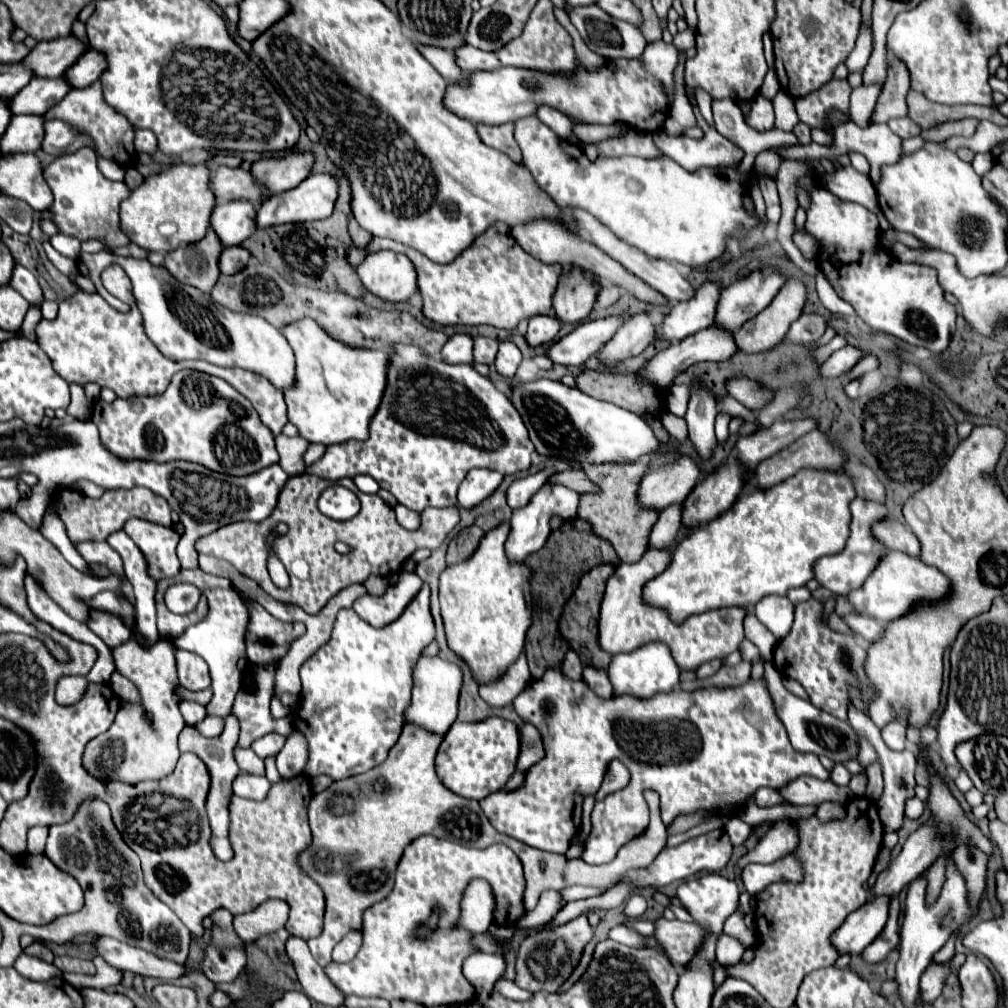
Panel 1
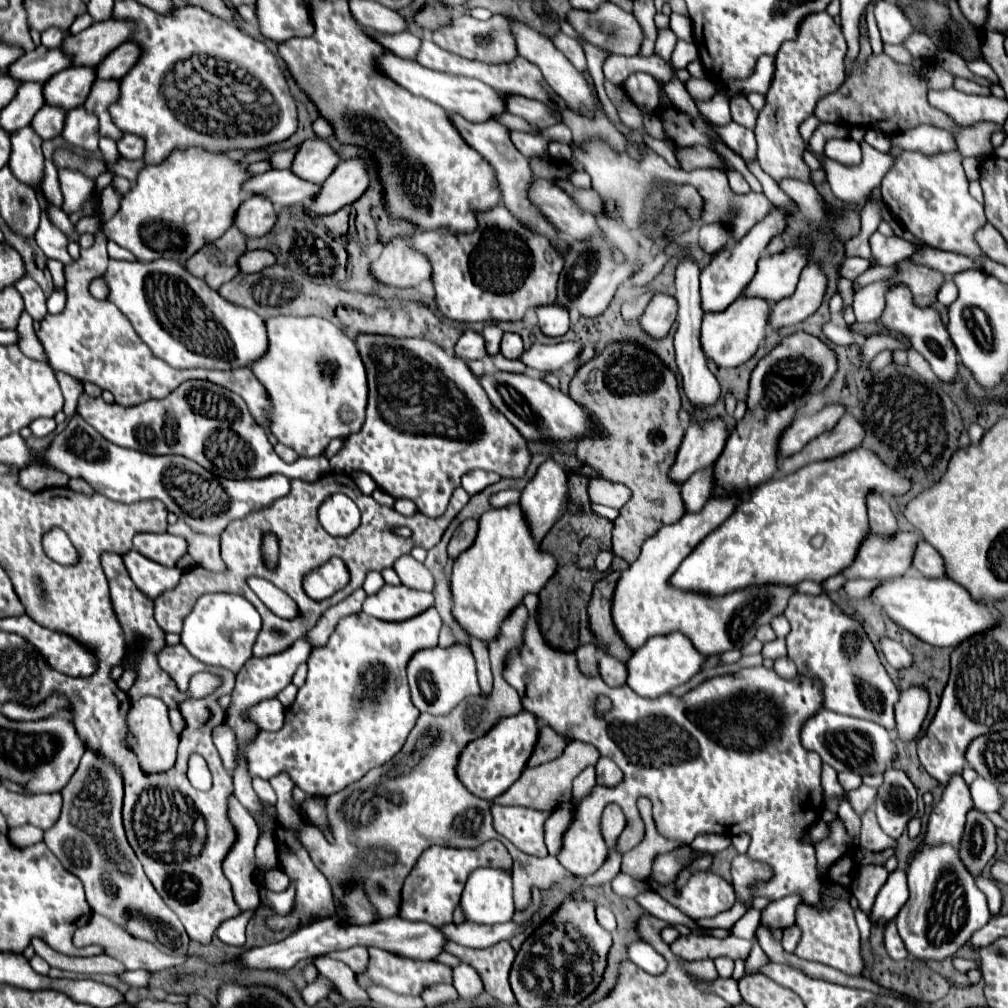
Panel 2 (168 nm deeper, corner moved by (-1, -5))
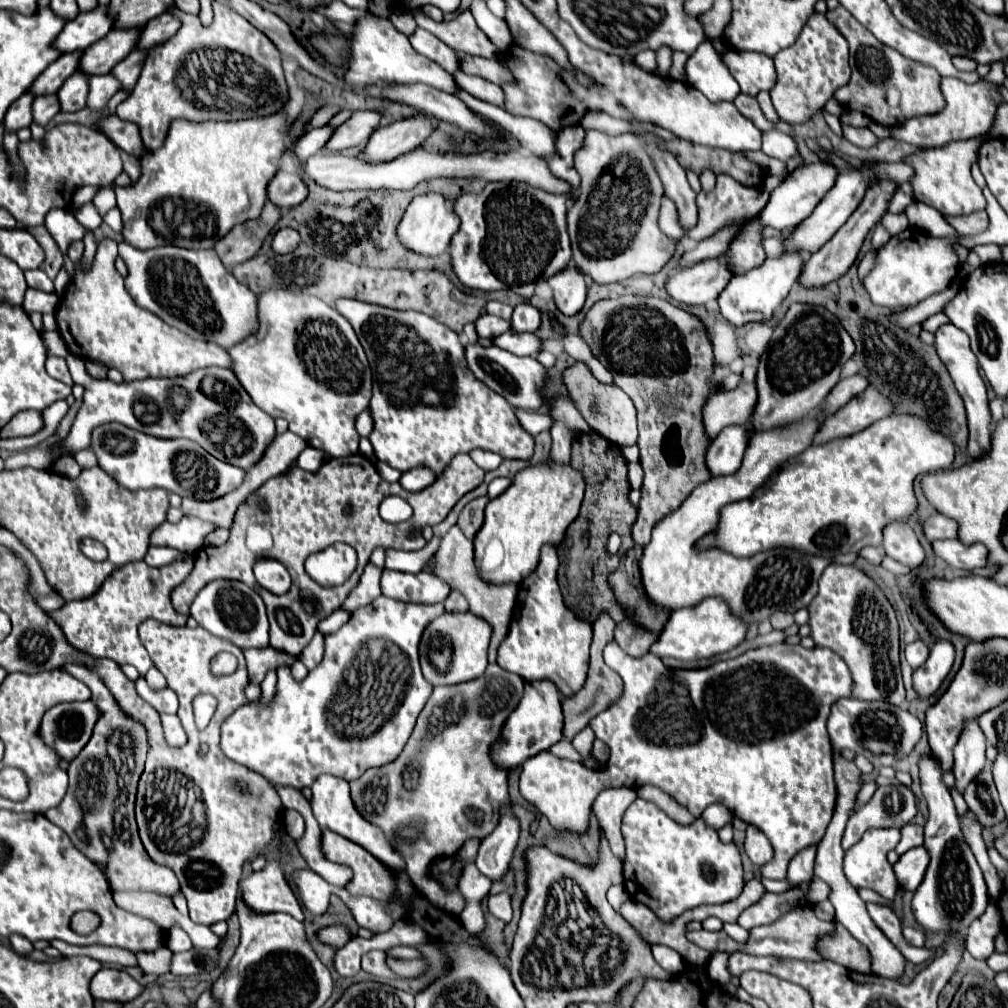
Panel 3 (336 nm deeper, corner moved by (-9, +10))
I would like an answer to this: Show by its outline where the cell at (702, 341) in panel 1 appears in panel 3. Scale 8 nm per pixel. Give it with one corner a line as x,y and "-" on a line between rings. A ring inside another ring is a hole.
787,251
787,253
781,253
773,259
767,257
763,261
763,265
751,269
749,273
735,275
719,297
721,315
733,325
745,325
745,323
751,323
751,321
771,319
773,311
783,303
789,289
797,283
799,275
801,275
801,269
803,269
803,263
805,263
803,253

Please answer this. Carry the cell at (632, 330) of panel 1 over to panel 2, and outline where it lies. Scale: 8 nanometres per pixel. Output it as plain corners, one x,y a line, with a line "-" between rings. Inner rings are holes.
655,294
641,314
641,330
651,338
665,338
677,318
677,302
669,294

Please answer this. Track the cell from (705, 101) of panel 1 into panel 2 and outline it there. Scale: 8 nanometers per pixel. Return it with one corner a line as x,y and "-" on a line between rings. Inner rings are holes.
691,78
687,82
687,90
695,102
707,102
717,94
717,88
709,78

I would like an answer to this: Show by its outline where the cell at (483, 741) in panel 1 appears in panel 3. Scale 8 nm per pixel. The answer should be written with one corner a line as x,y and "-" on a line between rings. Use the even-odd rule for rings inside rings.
529,681
525,683
523,699
517,709
509,715
503,725
503,741
493,745
493,759
507,769
525,763
529,757
547,751
551,745
559,743
563,737
563,709
561,709
561,693
553,681

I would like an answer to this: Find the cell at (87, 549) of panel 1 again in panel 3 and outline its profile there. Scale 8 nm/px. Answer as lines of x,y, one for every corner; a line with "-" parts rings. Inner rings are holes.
187,553
187,557
177,559
173,561
173,565
165,565
161,569
153,569
145,565
145,561
123,565
121,569
117,569
117,573
111,573
105,579
95,595
79,601
69,601
65,609
49,615
57,619
57,625
61,625
69,643
79,651
85,651
93,657
109,657
119,665
133,665
141,675
145,675
153,667
153,661
139,641
137,627
149,617
167,625
185,627
189,615
181,615
173,609
171,591
187,579
187,575
193,571
193,565
195,553

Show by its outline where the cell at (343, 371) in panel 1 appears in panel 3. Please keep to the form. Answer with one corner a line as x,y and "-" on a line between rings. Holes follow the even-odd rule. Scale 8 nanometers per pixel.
289,289
263,291
257,297
257,319
259,329
227,351
231,355
231,369
249,397
271,417
287,417
289,431
305,439
307,445
325,449
331,457
355,455
359,451
355,419
369,407
371,369
349,321
321,299
291,293

